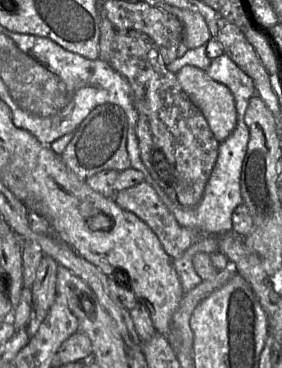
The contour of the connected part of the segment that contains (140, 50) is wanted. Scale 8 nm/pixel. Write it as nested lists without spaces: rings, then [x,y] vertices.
[[[136,30],[116,32],[108,63],[128,81],[131,87],[133,104],[138,114],[136,135],[142,163],[173,202],[187,208],[195,207],[203,197],[205,185],[218,156],[219,142],[206,119],[182,90],[176,74],[167,70],[158,46],[147,34]]]

